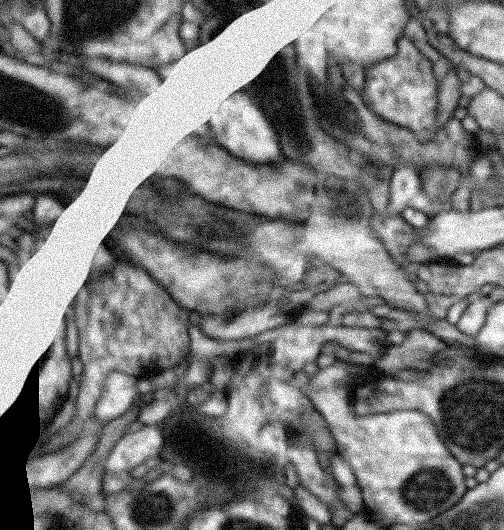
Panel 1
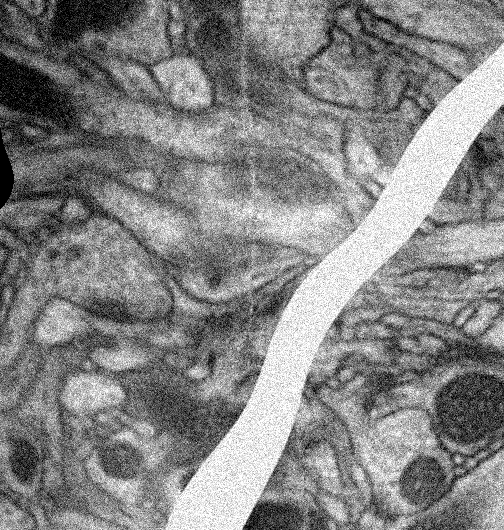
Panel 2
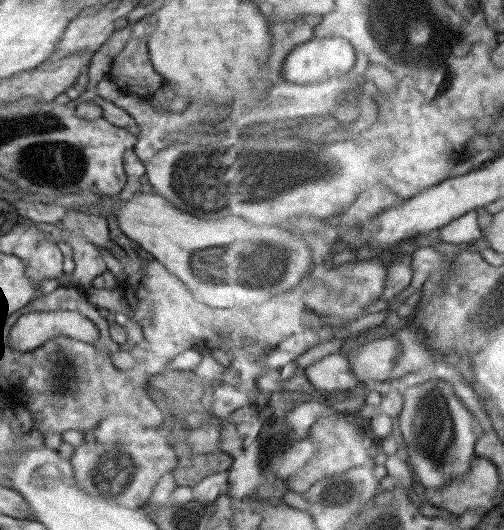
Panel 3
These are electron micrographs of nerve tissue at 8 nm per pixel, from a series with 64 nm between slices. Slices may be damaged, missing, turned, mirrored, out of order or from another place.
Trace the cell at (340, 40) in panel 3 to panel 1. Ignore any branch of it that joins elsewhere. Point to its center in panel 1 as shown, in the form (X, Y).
(237, 125)

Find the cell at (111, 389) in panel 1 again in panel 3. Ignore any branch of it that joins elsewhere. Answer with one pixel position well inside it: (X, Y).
(374, 361)

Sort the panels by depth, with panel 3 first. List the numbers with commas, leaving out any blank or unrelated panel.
3, 2, 1

